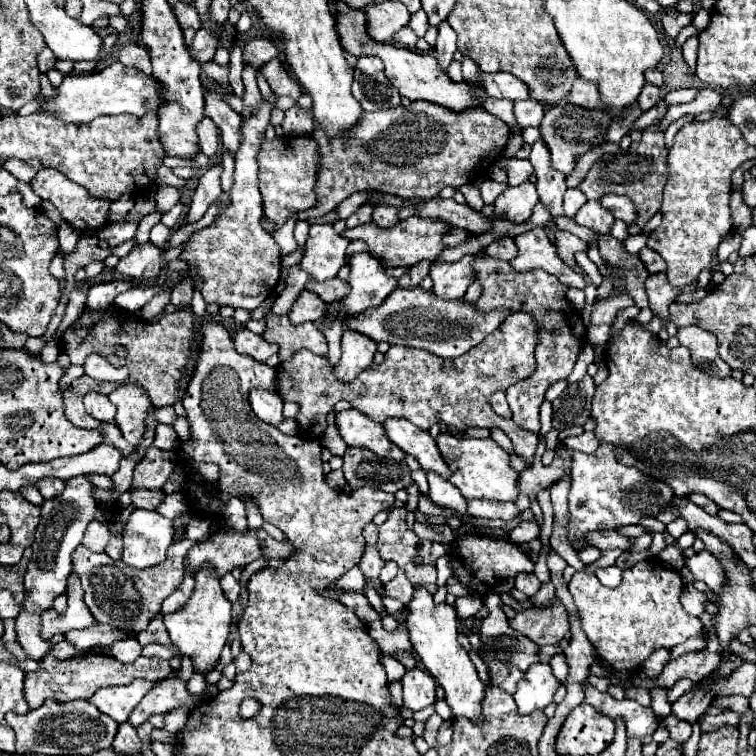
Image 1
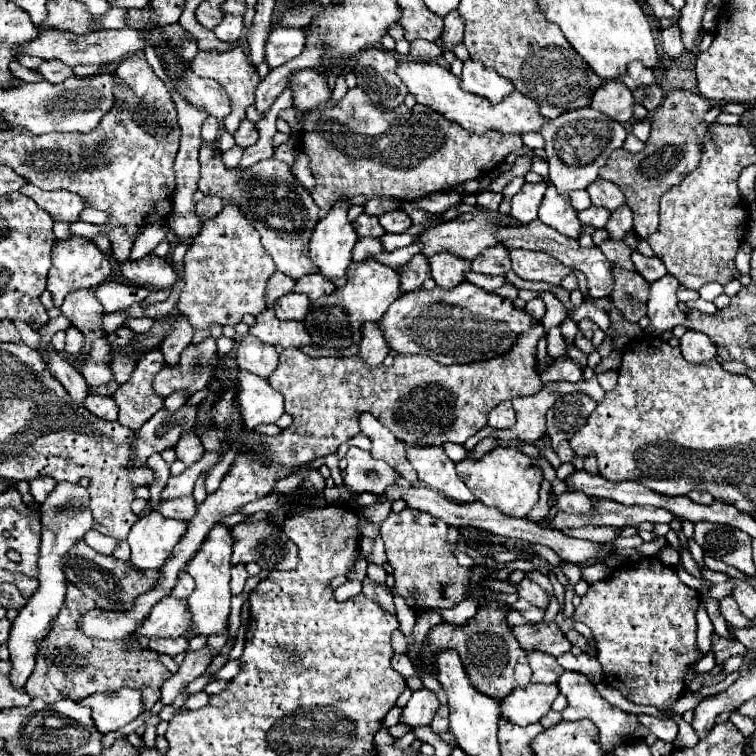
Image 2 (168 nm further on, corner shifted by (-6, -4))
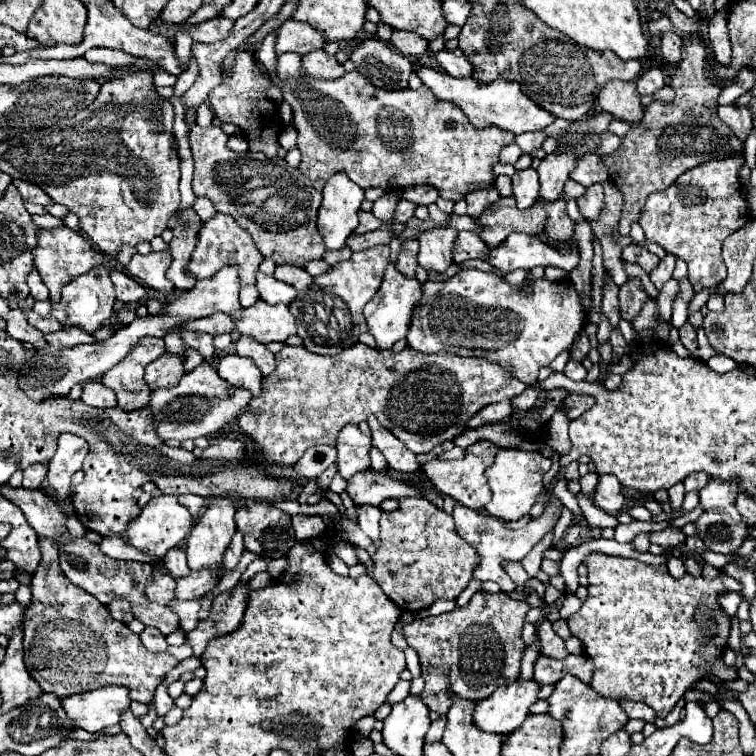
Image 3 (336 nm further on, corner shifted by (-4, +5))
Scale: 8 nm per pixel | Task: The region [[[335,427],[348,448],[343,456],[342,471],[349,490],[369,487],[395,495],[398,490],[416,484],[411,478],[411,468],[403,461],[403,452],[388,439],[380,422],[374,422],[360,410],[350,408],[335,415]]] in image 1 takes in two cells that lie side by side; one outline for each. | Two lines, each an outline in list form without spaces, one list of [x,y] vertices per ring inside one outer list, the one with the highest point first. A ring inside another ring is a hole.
[[[350,408],[335,415],[335,427],[348,446],[372,450],[376,456],[403,461],[403,452],[388,439],[380,422],[374,422],[360,410]]]
[[[348,446],[342,471],[349,490],[369,487],[395,495],[398,490],[416,484],[407,463],[376,456],[372,450],[360,446]]]

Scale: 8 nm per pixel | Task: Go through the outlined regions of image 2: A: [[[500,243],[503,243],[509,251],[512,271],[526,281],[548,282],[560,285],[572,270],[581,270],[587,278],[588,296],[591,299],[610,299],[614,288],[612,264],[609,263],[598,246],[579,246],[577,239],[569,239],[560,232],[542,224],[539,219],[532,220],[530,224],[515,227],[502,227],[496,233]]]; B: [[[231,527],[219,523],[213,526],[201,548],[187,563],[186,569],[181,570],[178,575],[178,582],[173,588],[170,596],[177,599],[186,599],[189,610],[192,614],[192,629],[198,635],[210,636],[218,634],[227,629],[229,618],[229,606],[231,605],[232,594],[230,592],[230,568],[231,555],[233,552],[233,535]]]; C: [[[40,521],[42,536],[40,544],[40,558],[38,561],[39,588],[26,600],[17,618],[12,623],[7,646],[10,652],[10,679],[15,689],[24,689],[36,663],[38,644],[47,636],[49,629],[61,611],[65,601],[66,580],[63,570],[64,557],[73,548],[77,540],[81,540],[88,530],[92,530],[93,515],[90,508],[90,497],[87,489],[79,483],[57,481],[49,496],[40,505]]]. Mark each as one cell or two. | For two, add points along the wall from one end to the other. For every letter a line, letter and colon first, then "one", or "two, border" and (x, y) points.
A: two, border (508, 249), (526, 248), (544, 251), (567, 266), (571, 271)
B: two, border (186, 569), (195, 584), (187, 600)
C: one

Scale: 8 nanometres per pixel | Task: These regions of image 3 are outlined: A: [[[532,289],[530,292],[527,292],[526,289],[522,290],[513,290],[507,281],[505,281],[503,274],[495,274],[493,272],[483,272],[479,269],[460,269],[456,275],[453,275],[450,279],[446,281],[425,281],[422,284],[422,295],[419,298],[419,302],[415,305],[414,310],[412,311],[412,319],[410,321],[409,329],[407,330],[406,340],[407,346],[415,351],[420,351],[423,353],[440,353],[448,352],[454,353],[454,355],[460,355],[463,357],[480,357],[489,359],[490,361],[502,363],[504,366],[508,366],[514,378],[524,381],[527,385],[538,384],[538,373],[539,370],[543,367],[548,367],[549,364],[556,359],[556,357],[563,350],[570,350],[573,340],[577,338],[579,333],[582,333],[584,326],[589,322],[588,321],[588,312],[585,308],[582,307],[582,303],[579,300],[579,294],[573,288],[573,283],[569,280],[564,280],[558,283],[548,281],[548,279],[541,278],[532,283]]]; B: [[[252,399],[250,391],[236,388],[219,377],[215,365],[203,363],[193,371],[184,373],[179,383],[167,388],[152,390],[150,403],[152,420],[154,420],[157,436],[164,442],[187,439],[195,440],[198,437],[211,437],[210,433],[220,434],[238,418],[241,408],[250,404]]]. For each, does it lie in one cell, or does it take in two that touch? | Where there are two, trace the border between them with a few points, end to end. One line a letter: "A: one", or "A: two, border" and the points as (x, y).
A: one
B: one

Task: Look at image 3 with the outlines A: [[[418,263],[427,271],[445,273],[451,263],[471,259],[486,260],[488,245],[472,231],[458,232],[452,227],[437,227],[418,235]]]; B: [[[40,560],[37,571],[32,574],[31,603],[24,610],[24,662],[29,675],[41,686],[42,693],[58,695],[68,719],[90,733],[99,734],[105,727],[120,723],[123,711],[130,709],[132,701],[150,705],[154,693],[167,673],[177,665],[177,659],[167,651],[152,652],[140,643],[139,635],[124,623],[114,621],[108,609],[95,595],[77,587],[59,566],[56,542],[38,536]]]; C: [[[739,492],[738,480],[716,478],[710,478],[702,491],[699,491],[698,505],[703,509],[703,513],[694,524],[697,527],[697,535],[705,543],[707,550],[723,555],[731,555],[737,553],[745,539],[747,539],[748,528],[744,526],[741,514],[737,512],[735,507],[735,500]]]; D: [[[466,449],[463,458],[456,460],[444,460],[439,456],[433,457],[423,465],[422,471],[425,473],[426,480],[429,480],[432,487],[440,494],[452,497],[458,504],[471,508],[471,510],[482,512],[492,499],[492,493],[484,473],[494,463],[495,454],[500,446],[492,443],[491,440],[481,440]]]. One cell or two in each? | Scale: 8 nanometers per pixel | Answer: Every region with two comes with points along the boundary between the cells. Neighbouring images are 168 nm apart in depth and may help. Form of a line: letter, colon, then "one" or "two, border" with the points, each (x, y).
A: two, border (458, 232), (455, 236), (454, 247), (451, 252), (453, 261)
B: two, border (61, 699), (70, 694), (93, 690), (100, 686), (118, 684), (127, 688), (132, 700)
C: one
D: one

